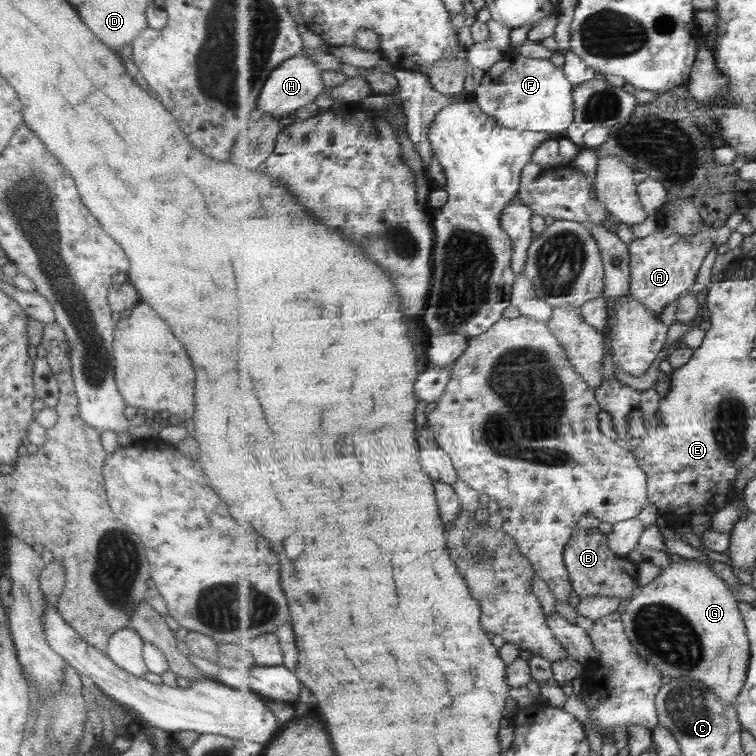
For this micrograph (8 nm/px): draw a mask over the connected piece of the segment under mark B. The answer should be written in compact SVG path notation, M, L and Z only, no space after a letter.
M586 528L575 529L570 544L565 552L567 570L570 571L570 579L573 582L574 591L580 598L591 596L613 596L627 600L633 591L639 592L638 574L639 564L629 558L618 556L609 547L609 538L599 530Z

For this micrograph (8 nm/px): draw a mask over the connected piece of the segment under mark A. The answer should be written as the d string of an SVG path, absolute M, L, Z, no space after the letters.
M702 224L702 230L690 238L684 238L675 229L665 226L657 227L650 235L642 239L634 239L629 244L631 254L631 280L628 298L633 298L645 303L647 309L659 316L669 304L673 304L687 290L697 282L697 274L715 246L711 238L711 230L707 224Z

